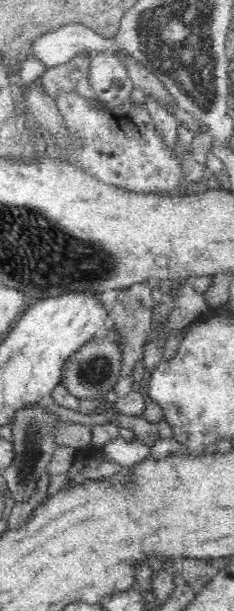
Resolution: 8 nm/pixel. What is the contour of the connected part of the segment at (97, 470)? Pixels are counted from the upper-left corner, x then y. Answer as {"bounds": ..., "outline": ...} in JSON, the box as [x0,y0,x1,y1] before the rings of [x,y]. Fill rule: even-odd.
{"bounds":[62,454,133,490],"outline":[[[81,454],[68,471],[70,484],[64,485],[62,490],[71,488],[73,484],[82,484],[88,480],[105,480],[112,476],[129,476],[133,472],[132,467],[116,465],[111,461],[102,461],[101,456]]]}

